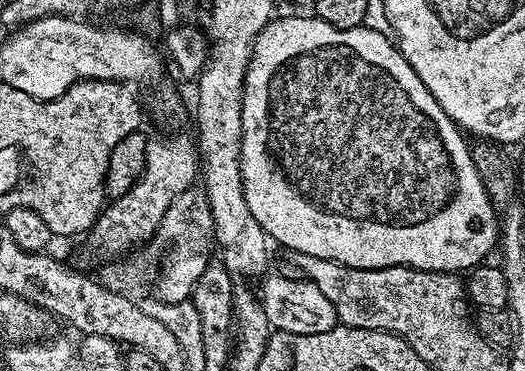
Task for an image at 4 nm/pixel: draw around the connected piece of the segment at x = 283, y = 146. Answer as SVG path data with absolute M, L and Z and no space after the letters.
M314 16L278 18L268 22L267 27L255 37L255 44L251 47L251 61L243 80L241 168L245 200L249 200L249 212L257 216L257 224L261 224L268 239L275 241L276 238L295 254L317 256L358 270L412 266L418 270L467 272L480 265L486 259L483 257L497 246L496 208L481 184L481 176L477 176L477 168L473 168L468 143L463 143L464 135L441 108L441 104L437 104L429 88L421 84L417 72L413 72L398 45L388 35L373 31L365 25L342 30Z

